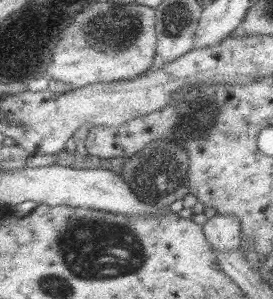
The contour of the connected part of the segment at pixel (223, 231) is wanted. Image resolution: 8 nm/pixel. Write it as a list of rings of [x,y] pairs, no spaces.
[[[216,213],[205,224],[208,241],[218,252],[234,252],[241,249],[243,238],[240,218],[237,215],[220,215]]]

